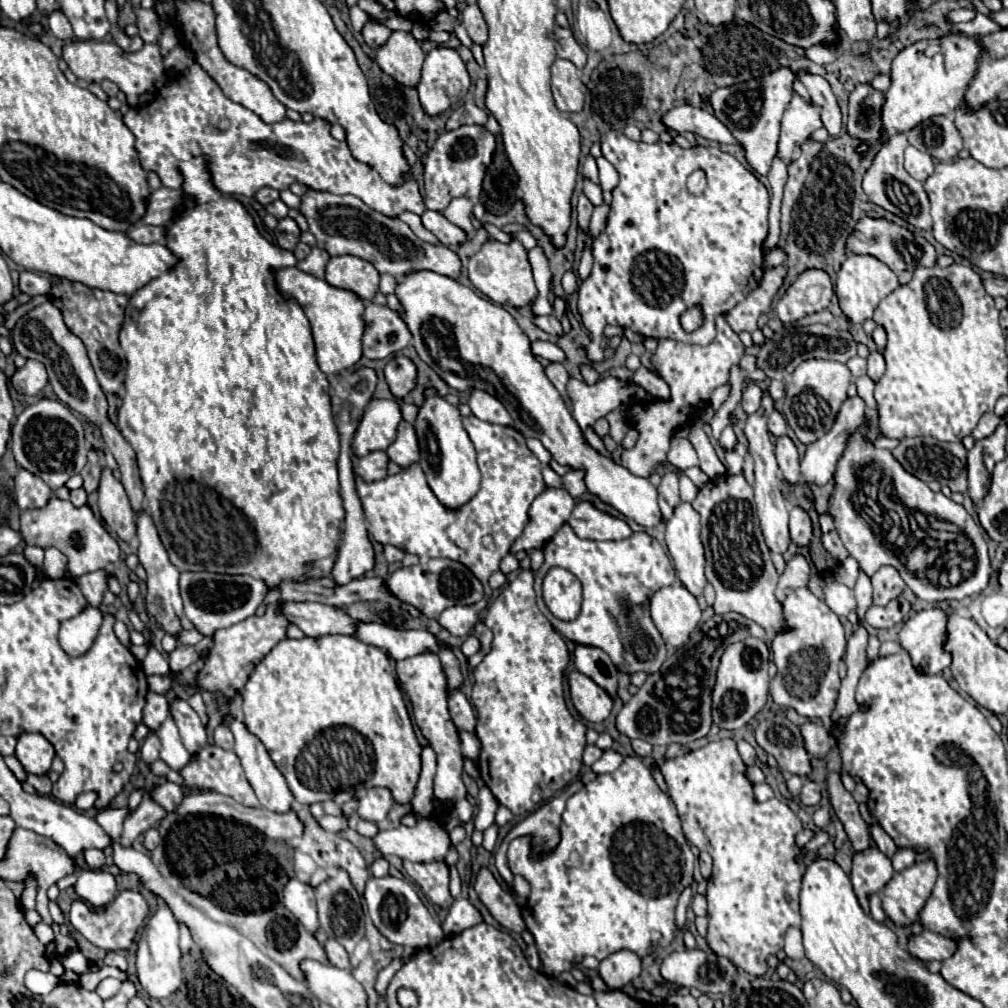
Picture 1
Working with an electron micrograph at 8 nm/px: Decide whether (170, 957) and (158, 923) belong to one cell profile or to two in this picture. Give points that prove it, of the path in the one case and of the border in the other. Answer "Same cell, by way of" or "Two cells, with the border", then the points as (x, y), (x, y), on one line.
Same cell, by way of (168, 940)

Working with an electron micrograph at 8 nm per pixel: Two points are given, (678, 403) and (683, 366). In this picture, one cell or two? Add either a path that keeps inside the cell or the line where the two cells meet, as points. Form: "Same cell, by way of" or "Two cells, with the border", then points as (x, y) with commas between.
Same cell, by way of (678, 399), (686, 380)

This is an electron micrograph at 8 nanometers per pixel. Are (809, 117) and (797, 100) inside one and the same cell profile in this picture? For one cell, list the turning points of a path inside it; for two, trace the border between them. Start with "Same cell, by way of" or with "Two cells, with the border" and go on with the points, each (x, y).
Same cell, by way of (804, 109)

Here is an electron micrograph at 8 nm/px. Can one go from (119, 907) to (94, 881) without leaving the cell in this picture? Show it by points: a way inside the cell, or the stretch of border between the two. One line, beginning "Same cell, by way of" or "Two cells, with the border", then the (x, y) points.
Two cells, with the border (79, 899), (86, 902), (89, 906), (91, 906), (92, 909), (100, 909), (104, 908), (111, 901), (113, 901), (118, 892)

